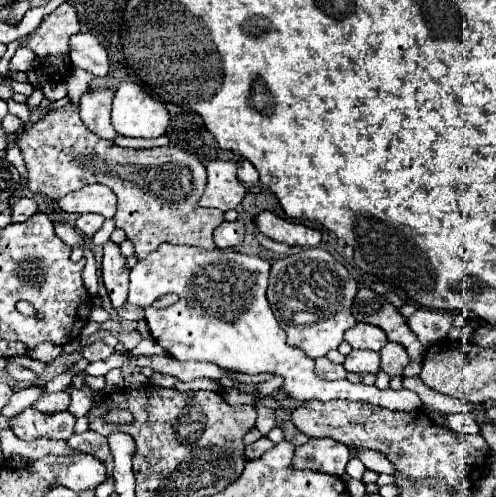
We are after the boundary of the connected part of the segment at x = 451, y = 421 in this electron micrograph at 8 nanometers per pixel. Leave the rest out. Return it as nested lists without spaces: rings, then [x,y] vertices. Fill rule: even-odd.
[[[458,413],[458,415],[446,415],[446,425],[458,433],[480,433],[478,423],[474,421],[474,417],[470,413]]]

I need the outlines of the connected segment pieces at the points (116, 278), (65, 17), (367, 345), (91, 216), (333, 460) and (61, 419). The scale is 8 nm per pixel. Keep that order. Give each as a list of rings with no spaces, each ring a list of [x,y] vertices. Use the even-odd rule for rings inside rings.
[[[110,241],[104,245],[102,281],[106,285],[112,307],[118,309],[128,297],[128,267],[124,255],[120,253],[120,247]]]
[[[62,3],[56,11],[44,17],[40,27],[30,33],[28,47],[40,57],[42,69],[50,79],[64,79],[68,73],[68,39],[78,33],[80,25],[72,5]]]
[[[358,323],[356,327],[348,329],[344,339],[352,345],[352,349],[370,349],[370,351],[380,351],[388,343],[382,329],[366,323]]]
[[[88,213],[88,215],[80,215],[76,219],[76,227],[80,229],[80,233],[84,237],[94,237],[94,233],[102,227],[104,223],[104,217],[102,215],[96,215],[96,213]]]
[[[308,439],[304,445],[296,447],[294,467],[342,477],[348,459],[350,451],[346,445],[332,439]]]
[[[28,407],[18,417],[12,419],[12,431],[16,437],[24,441],[34,441],[38,437],[70,439],[74,423],[76,423],[76,417],[70,415],[68,411],[44,415],[34,407]]]

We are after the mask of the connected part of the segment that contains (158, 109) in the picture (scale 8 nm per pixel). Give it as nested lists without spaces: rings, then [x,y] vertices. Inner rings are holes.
[[[120,83],[112,103],[112,125],[124,137],[160,137],[170,115],[164,103],[152,99],[138,83]]]

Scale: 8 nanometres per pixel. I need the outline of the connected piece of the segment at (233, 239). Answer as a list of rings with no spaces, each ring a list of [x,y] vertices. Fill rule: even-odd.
[[[224,221],[216,227],[214,231],[214,239],[216,239],[216,247],[218,249],[226,249],[226,247],[236,247],[242,239],[244,239],[244,223],[240,221]]]

